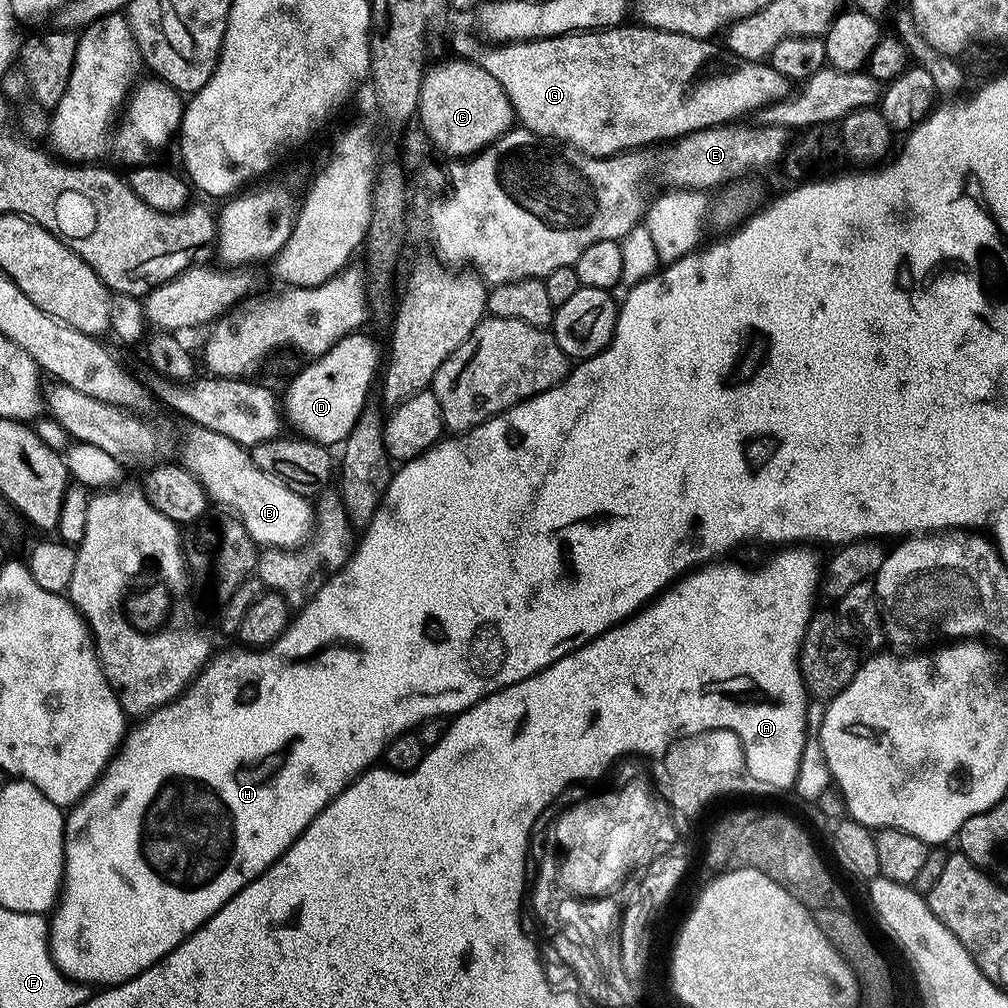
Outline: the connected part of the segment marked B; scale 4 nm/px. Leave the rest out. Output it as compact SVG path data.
M195 426L187 429L184 441L180 444L179 463L187 468L194 478L208 494L209 501L221 504L221 509L227 510L231 515L238 516L240 521L246 526L250 538L256 541L257 545L267 546L272 550L295 550L307 539L314 526L314 508L305 497L298 495L290 486L278 482L266 470L258 470L252 461L252 453L247 447L230 438L226 434L214 434L214 430L197 428Z

